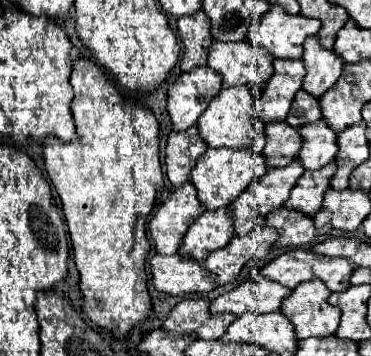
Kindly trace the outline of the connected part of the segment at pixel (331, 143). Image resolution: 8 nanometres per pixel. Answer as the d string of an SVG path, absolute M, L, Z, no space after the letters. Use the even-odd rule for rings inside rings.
M320 118L316 122L308 122L298 128L300 136L304 140L302 150L298 152L300 162L304 164L306 170L316 170L322 168L324 164L332 162L336 158L336 132L328 128L326 120Z

